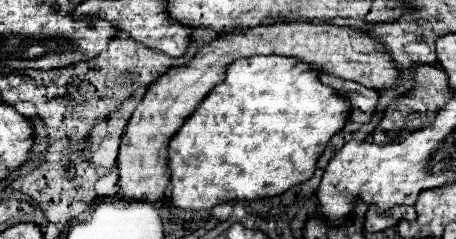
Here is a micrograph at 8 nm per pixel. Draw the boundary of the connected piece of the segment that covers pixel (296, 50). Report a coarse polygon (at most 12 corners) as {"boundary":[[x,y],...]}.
{"boundary":[[277,20],[219,34],[143,94],[121,136],[125,200],[159,202],[169,140],[225,70],[305,60],[375,90],[399,86],[365,30]]}

